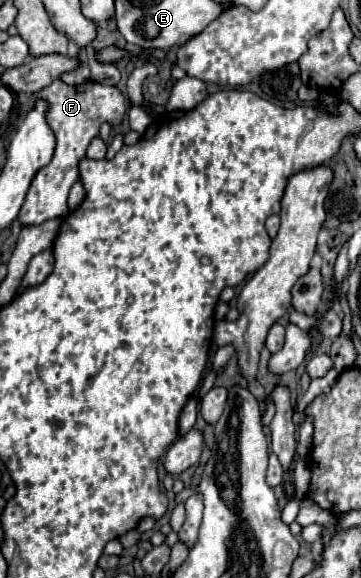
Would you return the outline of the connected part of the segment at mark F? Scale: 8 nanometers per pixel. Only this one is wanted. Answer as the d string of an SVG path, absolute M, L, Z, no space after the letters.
M54 79L48 87L28 95L20 103L18 115L26 115L34 107L36 99L44 99L48 103L46 123L50 125L50 129L56 135L56 151L54 151L52 161L46 167L38 169L38 173L34 175L34 179L30 183L28 197L26 197L20 209L20 215L18 215L18 221L22 223L22 227L40 225L48 219L68 215L66 199L68 199L72 185L80 177L78 165L86 155L86 147L90 145L90 141L94 137L100 135L102 123L110 123L112 127L118 127L126 115L126 99L120 93L120 89L114 85L102 85L96 81L88 81L82 85L66 85L62 79Z

